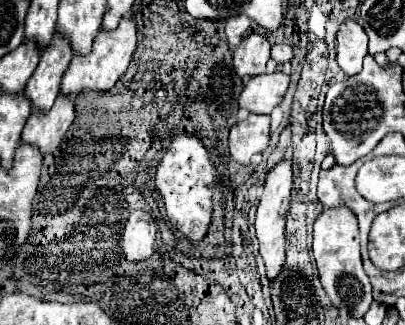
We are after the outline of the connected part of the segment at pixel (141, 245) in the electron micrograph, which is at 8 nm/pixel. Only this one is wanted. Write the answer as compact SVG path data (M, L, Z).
M135 210L129 214L123 236L121 236L121 250L125 260L129 262L141 262L147 260L155 252L155 234L157 234L157 224L151 220L149 212L145 210Z

